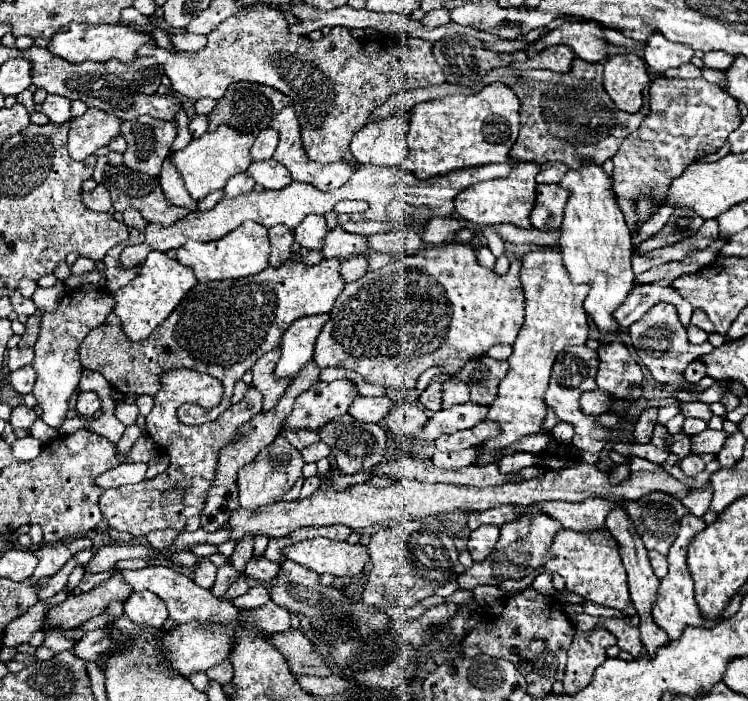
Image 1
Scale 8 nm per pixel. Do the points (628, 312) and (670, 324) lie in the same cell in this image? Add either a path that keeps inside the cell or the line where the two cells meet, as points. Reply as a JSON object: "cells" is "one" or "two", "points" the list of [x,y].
{"cells":"two","points":[[628,329],[634,322],[637,322],[646,314],[649,307],[655,306],[661,301],[673,304],[677,308],[682,324],[687,327]]}

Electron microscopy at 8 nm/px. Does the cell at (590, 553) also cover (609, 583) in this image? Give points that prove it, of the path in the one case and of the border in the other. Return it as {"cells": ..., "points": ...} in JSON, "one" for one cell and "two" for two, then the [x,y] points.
{"cells":"one","points":[[598,571]]}

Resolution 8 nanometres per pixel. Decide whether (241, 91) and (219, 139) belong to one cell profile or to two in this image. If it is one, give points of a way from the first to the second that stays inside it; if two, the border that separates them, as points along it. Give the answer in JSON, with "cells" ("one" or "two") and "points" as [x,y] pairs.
{"cells":"two","points":[[209,131],[216,130],[218,126],[226,125],[229,126],[231,129],[238,131],[239,133],[255,135]]}

